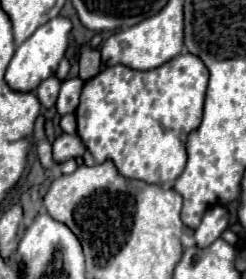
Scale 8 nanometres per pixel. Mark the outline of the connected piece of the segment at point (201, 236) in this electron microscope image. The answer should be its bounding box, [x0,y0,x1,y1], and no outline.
[194,205,228,249]

